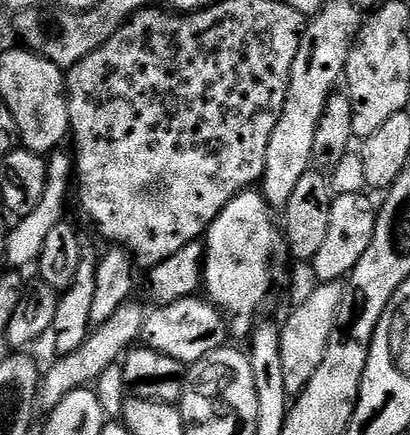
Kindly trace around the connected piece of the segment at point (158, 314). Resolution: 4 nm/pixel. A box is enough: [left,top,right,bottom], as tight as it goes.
[142,296,225,363]

